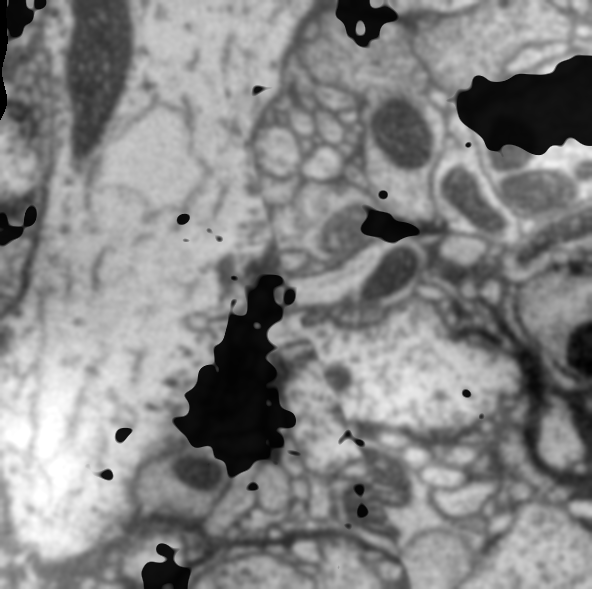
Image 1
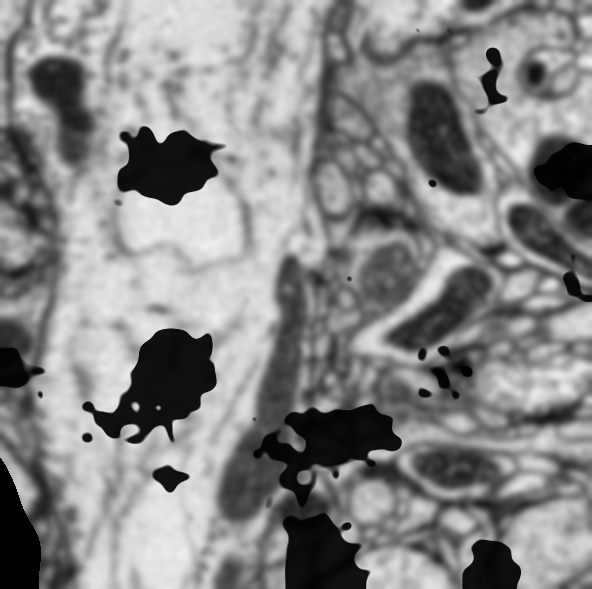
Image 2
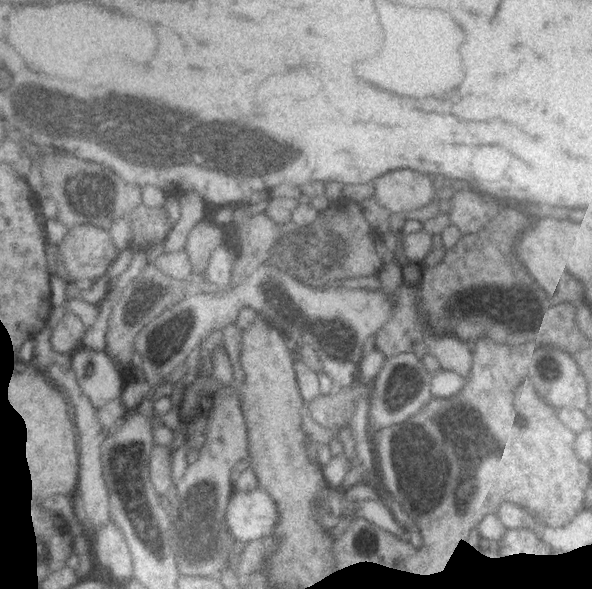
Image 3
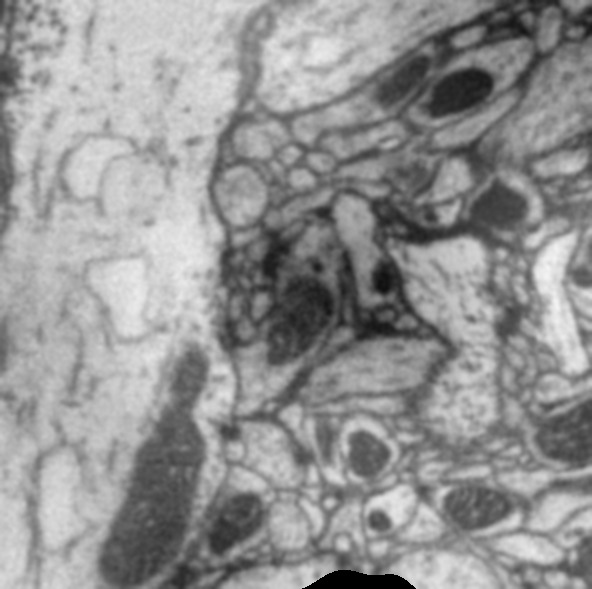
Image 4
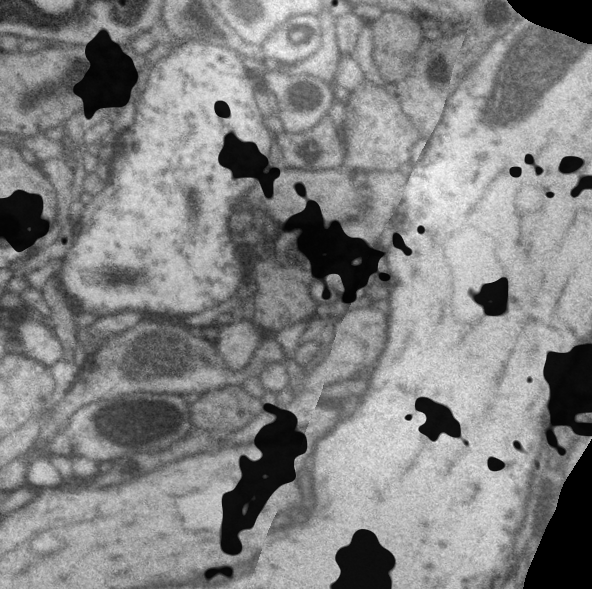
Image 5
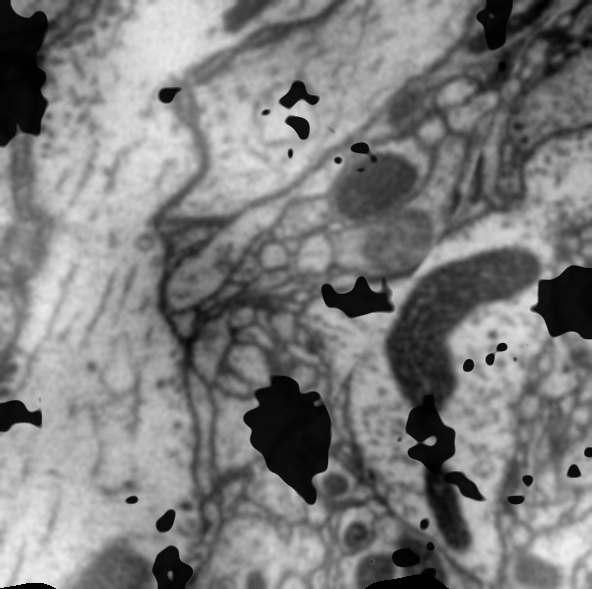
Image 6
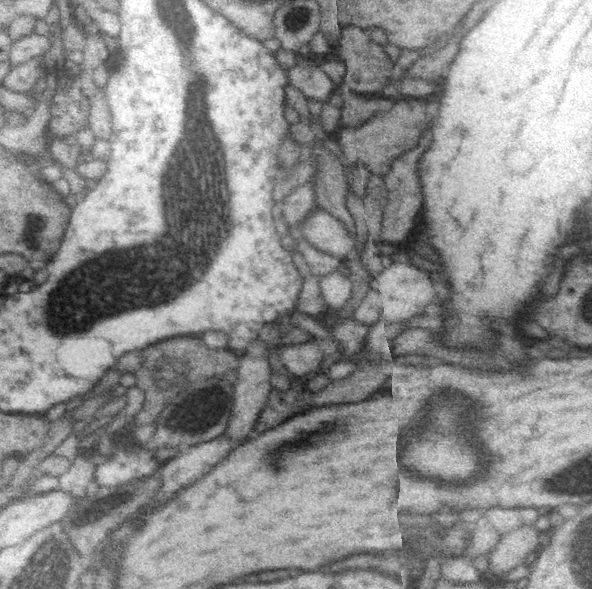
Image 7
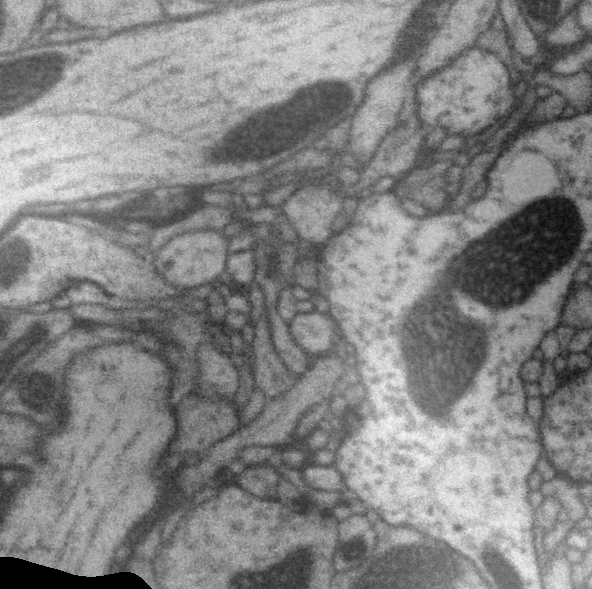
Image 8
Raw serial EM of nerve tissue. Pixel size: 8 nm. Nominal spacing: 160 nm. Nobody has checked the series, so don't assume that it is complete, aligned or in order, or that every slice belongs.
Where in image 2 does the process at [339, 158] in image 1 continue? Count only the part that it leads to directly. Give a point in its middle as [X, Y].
[380, 187]

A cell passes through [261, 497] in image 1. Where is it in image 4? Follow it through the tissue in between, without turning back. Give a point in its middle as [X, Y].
[288, 529]

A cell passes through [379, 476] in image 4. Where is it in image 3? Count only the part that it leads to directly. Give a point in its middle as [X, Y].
[336, 322]

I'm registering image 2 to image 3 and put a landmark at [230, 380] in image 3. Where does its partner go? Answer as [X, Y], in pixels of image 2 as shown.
[507, 374]

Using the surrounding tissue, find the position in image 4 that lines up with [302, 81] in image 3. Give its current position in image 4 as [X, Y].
[125, 272]

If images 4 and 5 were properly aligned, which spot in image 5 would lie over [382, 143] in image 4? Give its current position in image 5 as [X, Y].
[184, 400]

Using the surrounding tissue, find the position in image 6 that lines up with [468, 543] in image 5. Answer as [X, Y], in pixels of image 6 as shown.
[58, 105]

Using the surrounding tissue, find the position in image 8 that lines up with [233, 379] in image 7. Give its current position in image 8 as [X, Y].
[384, 167]

